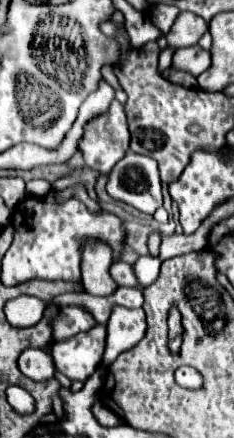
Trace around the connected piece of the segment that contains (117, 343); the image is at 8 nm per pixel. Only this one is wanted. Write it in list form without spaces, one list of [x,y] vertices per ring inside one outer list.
[[[115,306],[107,322],[107,346],[101,368],[109,366],[121,352],[131,350],[139,340],[143,340],[145,328],[147,320],[143,308],[129,310],[123,306]]]

